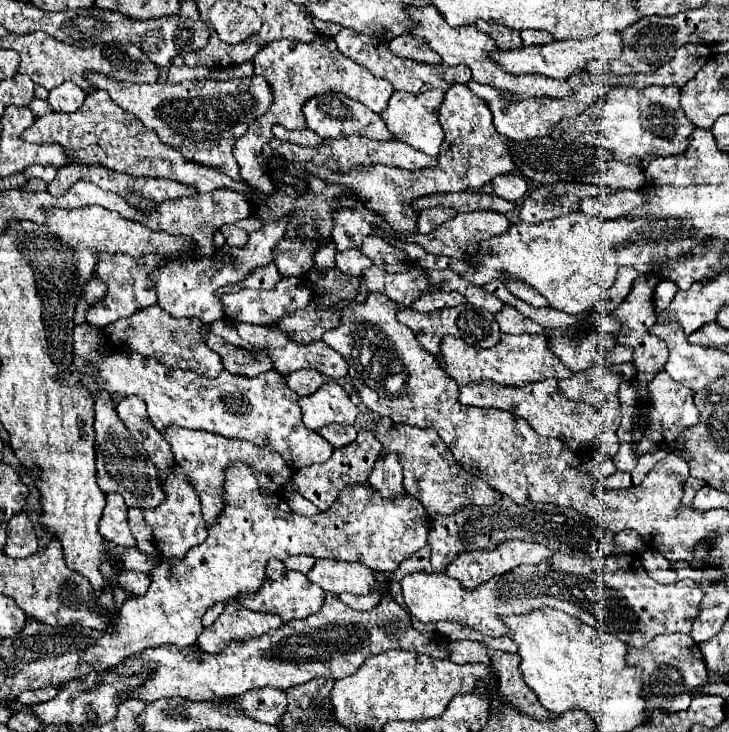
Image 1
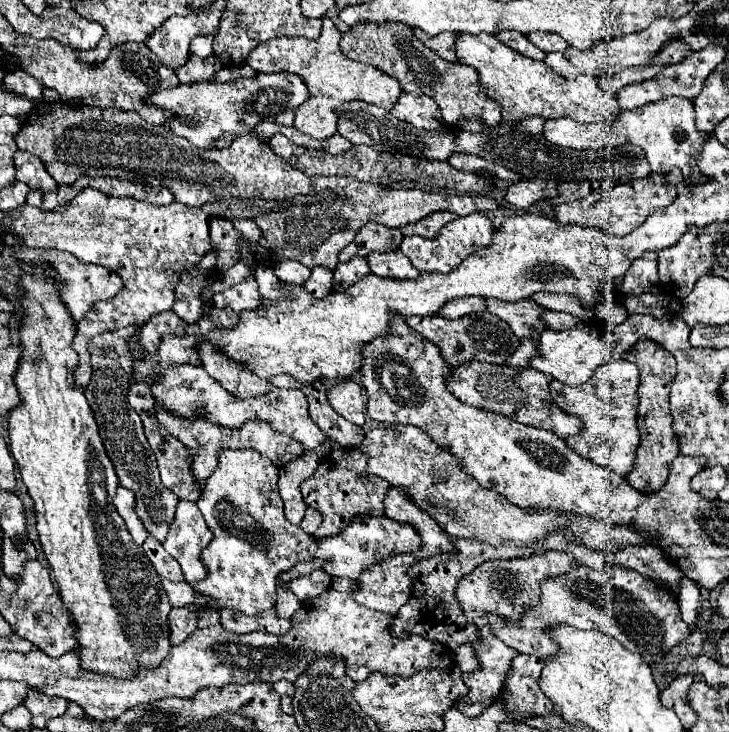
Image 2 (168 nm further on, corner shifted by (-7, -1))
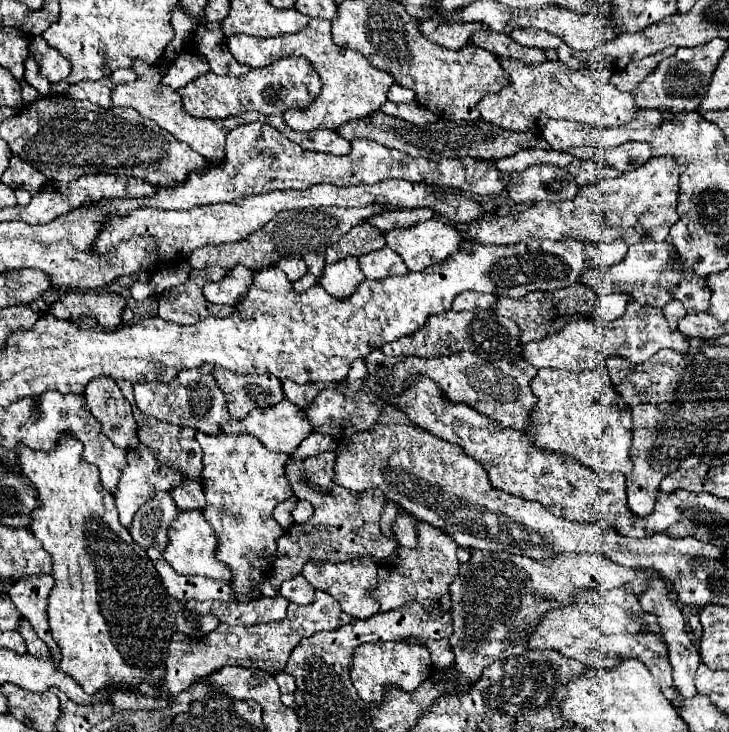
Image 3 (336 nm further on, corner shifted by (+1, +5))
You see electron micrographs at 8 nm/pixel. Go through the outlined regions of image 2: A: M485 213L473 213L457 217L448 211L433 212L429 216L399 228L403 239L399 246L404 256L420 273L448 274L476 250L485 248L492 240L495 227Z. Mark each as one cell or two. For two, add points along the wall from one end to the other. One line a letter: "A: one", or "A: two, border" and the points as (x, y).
A: two, border (457, 217), (448, 221), (433, 237), (416, 234), (403, 237)

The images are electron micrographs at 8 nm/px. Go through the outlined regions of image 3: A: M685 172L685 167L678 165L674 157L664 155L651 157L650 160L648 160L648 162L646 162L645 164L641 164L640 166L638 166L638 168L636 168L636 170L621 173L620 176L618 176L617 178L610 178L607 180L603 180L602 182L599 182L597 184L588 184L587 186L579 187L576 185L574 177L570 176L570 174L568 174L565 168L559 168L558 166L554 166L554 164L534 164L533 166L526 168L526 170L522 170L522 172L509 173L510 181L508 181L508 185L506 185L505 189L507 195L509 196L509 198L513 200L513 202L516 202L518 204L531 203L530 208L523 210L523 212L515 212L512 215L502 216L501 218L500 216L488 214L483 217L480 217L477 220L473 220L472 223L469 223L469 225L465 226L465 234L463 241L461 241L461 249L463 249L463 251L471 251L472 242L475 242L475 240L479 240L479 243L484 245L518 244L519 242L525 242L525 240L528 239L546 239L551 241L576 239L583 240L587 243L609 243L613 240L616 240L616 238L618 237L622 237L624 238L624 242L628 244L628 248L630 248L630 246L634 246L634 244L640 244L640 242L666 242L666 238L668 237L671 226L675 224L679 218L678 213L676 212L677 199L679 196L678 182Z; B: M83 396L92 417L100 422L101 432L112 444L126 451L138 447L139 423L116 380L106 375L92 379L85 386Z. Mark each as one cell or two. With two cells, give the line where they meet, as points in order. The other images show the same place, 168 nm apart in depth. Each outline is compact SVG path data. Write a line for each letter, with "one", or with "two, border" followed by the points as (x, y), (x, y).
A: two, border (579, 187), (572, 199), (559, 201), (544, 199), (531, 203)
B: one

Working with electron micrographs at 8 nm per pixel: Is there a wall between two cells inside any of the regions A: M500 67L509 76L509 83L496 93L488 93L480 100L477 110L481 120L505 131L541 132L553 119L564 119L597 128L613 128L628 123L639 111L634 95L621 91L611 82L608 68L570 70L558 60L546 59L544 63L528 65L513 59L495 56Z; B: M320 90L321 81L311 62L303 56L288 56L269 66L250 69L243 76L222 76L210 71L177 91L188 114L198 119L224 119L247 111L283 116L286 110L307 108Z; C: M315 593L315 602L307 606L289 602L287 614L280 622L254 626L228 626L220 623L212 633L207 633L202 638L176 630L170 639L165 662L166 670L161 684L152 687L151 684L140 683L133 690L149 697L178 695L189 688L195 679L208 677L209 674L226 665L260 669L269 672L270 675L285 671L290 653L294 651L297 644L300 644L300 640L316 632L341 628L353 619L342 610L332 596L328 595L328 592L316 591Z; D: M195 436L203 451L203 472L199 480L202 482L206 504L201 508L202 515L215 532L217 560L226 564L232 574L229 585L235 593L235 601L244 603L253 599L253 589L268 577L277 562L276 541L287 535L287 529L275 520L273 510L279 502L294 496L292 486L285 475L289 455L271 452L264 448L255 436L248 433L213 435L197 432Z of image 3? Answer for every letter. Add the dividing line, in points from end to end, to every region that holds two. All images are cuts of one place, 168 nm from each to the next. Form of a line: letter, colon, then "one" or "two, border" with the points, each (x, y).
A: one
B: one
C: one
D: one

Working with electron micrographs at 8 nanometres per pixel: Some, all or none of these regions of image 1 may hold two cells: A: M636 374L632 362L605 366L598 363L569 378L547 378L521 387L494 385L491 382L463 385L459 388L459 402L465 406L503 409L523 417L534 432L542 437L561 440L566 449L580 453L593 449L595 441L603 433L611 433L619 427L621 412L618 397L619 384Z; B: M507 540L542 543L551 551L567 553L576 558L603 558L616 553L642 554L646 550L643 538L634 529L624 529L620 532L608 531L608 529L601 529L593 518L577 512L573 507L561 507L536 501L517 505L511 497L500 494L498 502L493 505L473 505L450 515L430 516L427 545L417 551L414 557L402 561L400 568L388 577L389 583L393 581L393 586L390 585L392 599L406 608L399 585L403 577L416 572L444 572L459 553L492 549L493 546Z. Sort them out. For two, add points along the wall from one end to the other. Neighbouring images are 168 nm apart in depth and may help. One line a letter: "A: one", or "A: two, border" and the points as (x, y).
A: two, border (558, 380), (558, 388), (568, 398), (581, 400), (596, 409), (603, 418), (603, 428)
B: one

